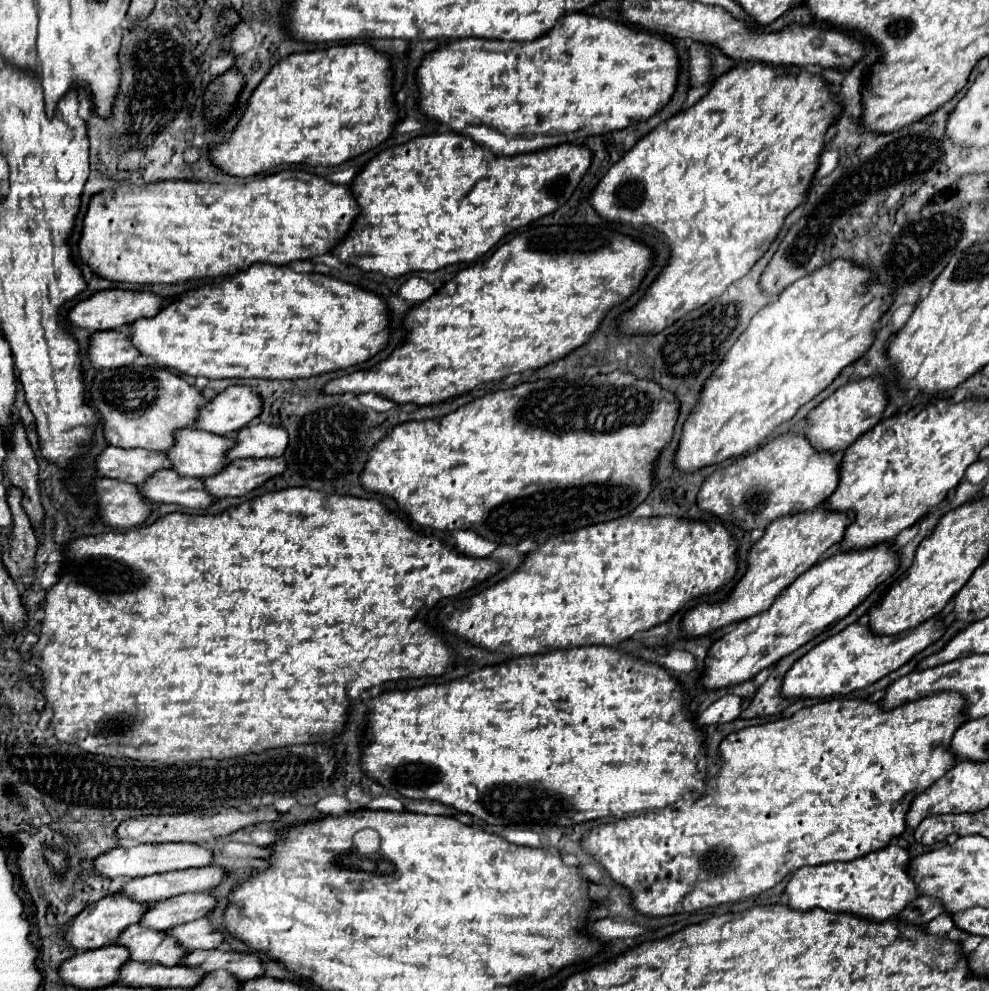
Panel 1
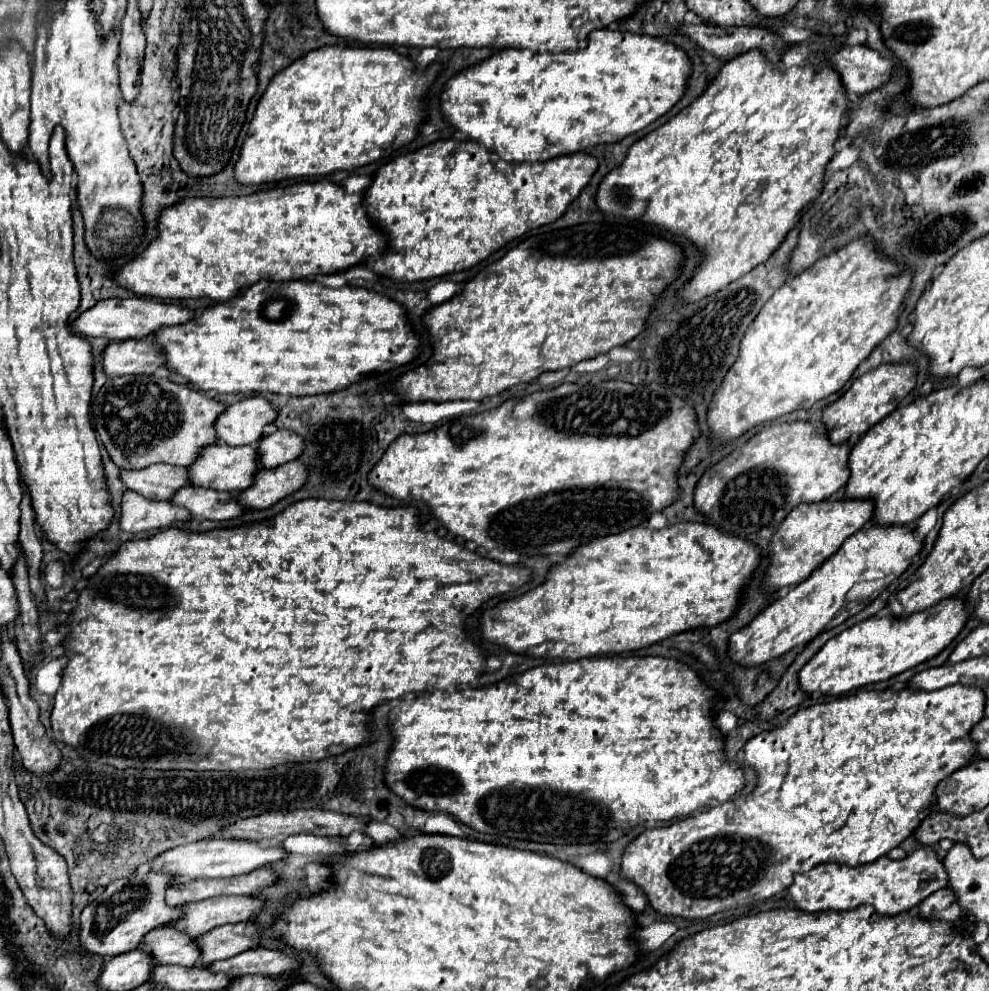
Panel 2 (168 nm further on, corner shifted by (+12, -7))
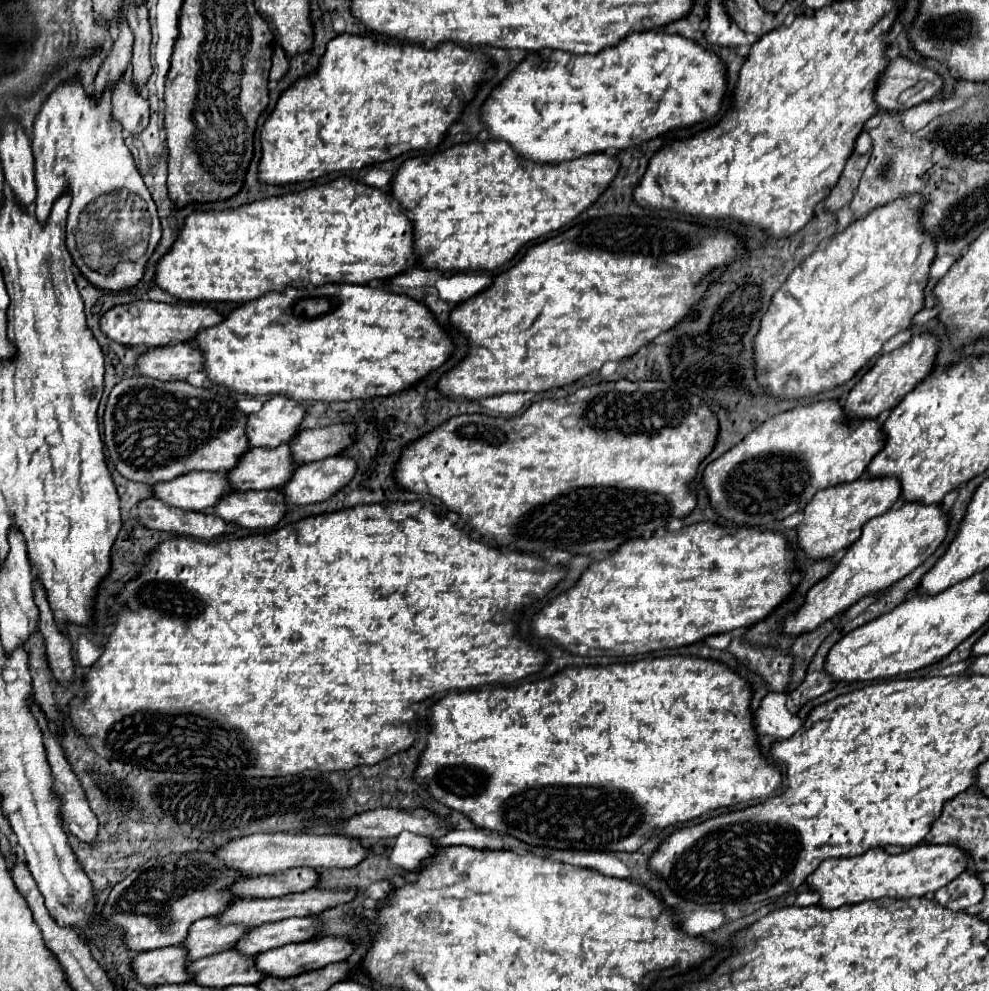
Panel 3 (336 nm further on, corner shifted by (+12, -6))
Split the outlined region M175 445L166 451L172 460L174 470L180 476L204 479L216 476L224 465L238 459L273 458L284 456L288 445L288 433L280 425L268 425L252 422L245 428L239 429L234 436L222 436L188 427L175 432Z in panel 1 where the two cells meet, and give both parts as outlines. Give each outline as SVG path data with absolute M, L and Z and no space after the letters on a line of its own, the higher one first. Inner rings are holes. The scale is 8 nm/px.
M252 422L239 429L236 441L228 449L228 460L273 458L284 456L288 445L288 433L280 425Z
M188 427L175 432L175 445L166 451L180 476L204 479L216 476L230 463L226 453L236 438Z

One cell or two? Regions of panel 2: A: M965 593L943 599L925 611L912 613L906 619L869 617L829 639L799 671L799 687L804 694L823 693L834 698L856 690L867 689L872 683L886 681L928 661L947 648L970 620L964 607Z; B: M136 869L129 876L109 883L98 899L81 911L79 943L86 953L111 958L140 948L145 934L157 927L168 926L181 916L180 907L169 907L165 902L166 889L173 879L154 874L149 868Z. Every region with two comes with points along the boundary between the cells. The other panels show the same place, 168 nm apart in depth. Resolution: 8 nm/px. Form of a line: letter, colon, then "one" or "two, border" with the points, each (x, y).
A: one
B: one

